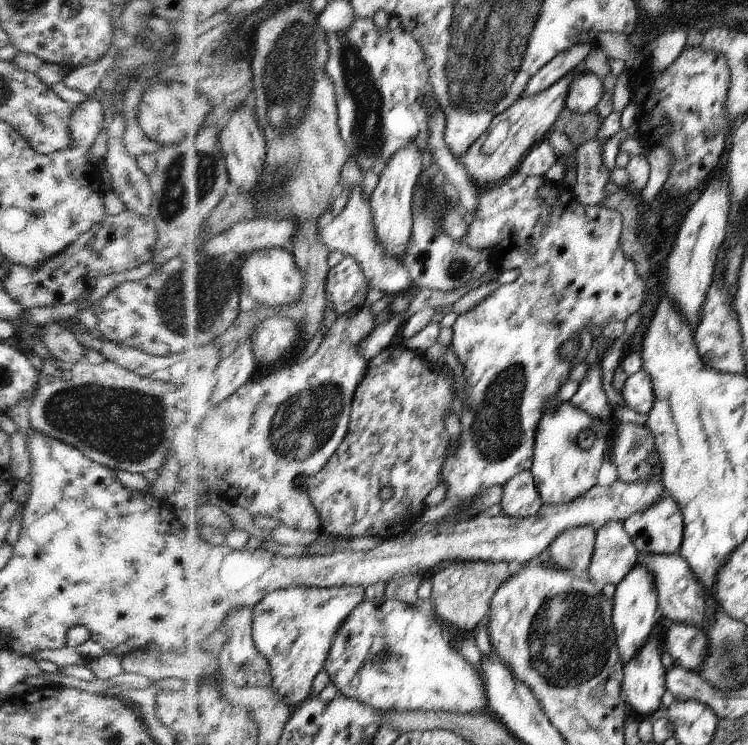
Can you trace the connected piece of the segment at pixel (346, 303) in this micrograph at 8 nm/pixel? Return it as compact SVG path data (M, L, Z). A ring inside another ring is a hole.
M350 254L338 266L330 268L326 288L338 318L362 307L368 300L371 289L366 273Z

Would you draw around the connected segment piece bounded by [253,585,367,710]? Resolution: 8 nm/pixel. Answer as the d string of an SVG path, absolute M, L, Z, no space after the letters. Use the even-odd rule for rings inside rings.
M352 585L345 587L290 587L280 589L268 595L254 608L253 635L258 650L268 658L273 670L272 690L280 693L280 696L296 710L313 696L314 685L317 676L326 670L326 662L333 649L333 642L340 633L342 625L360 606L366 598L364 585Z

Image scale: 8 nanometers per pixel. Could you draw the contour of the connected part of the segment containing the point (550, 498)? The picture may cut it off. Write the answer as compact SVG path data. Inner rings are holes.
M562 401L555 409L544 414L536 434L536 455L532 466L533 478L544 504L557 505L576 500L597 484L598 470L604 464L608 446L606 438L600 436L600 427L600 419L570 401ZM589 426L597 431L597 439L590 450L583 450L577 443L577 436Z

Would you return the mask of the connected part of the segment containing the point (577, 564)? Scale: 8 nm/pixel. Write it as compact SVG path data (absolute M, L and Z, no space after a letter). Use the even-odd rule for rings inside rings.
M588 525L566 529L547 546L549 558L570 572L585 575L595 547L595 531Z

